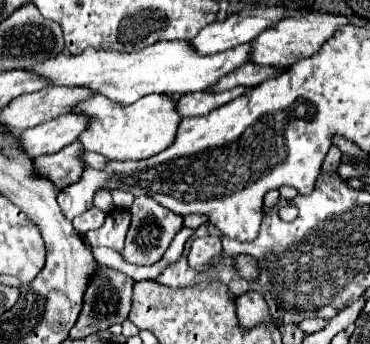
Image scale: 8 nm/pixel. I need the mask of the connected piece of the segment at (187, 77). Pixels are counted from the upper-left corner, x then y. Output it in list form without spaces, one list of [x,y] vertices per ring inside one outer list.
[[[158,41],[156,45],[150,45],[146,49],[132,51],[132,53],[114,53],[110,49],[86,49],[80,55],[60,53],[58,57],[46,59],[44,63],[22,67],[22,69],[38,73],[50,85],[86,87],[86,89],[92,89],[94,93],[108,97],[116,105],[126,107],[150,93],[176,97],[176,95],[184,95],[192,91],[202,91],[202,89],[206,91],[220,77],[248,63],[248,53],[250,53],[250,43],[238,45],[234,49],[228,49],[216,55],[202,57],[188,45],[188,41]]]

